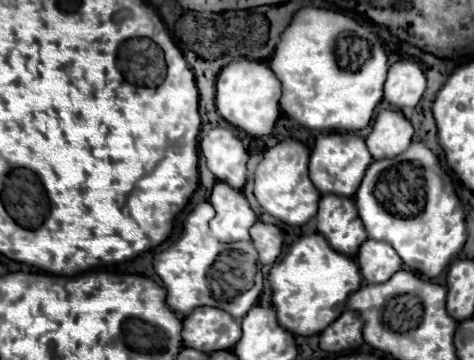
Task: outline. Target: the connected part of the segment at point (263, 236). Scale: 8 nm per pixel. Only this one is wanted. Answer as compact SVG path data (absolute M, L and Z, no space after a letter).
M255 222L251 226L251 242L259 252L259 262L261 264L271 264L281 252L283 246L283 236L277 226Z

